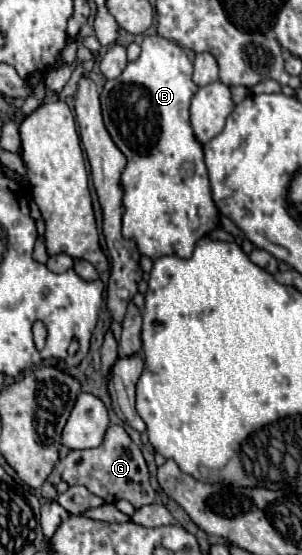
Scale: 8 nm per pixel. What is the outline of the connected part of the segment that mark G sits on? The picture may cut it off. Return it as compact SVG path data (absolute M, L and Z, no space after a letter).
M111 425L105 433L105 441L97 449L85 451L69 451L69 455L57 465L63 481L69 485L83 485L97 497L105 499L105 503L113 503L117 499L127 499L135 509L143 505L155 503L155 489L149 479L147 463L141 455L141 449L131 441L127 431L121 425Z

